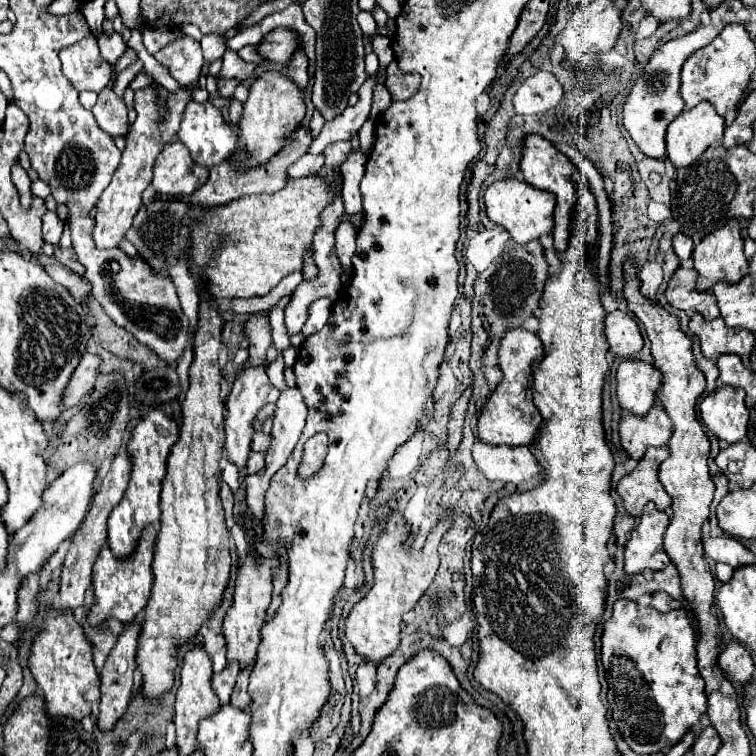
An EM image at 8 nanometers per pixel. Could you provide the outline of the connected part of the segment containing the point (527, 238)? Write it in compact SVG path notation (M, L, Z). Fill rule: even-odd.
M515 178L493 182L485 190L485 206L487 206L489 220L503 226L511 234L511 238L519 244L537 240L541 234L551 234L551 230L553 230L555 196L551 192L533 188L527 182L519 182Z

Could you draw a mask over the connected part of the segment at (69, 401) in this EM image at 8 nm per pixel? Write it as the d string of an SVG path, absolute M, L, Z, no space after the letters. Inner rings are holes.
M85 352L79 366L75 368L75 372L71 374L69 378L69 384L61 396L61 404L65 408L71 408L75 406L85 394L89 394L89 390L93 390L93 382L97 378L97 372L99 372L99 356L95 354L89 354Z

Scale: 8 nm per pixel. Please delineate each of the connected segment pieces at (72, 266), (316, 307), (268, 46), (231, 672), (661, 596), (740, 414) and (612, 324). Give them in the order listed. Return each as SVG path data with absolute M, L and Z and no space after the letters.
M55 244L53 248L55 248L53 256L55 256L63 266L67 266L69 270L73 270L73 272L79 274L79 276L85 274L85 268L81 266L81 262L77 262L77 254L75 254L75 250L63 250L59 244Z
M321 298L317 302L313 302L313 306L309 306L309 322L305 322L301 334L307 338L311 334L315 334L317 330L321 330L327 320L329 320L329 314L331 314L331 306L333 306L333 300L327 300L327 298Z
M277 28L269 32L257 46L257 52L263 60L275 62L275 64L285 64L293 56L293 46L299 42L299 34L287 28Z
M227 662L227 666L213 676L213 690L217 692L217 696L219 696L219 700L221 700L223 704L229 702L229 696L231 696L231 692L233 692L235 678L237 678L239 670L241 670L241 668L239 668L239 662Z
M655 592L655 594L651 594L651 598L653 598L653 608L655 610L659 610L659 612L669 612L669 610L675 610L675 608L679 608L681 606L681 602L677 602L677 600L673 600L669 594L665 594L665 592Z
M721 386L707 394L699 404L703 426L719 440L735 444L747 436L749 410L745 408L745 390Z
M609 312L603 322L609 350L615 356L633 358L643 348L643 336L639 332L639 326L627 312Z

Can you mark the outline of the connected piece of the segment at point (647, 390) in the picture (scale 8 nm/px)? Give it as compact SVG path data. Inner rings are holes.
M623 360L617 368L617 400L623 410L645 416L655 402L661 372L641 360Z

